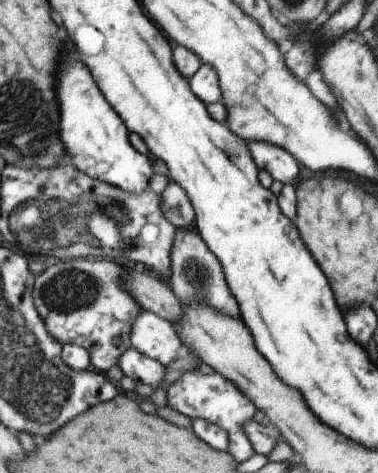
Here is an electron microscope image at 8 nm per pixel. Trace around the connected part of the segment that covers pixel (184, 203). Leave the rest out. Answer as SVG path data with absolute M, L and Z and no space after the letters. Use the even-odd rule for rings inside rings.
M168 182L159 195L161 214L164 214L164 217L172 222L173 226L187 228L193 222L191 202L187 194L175 182Z

